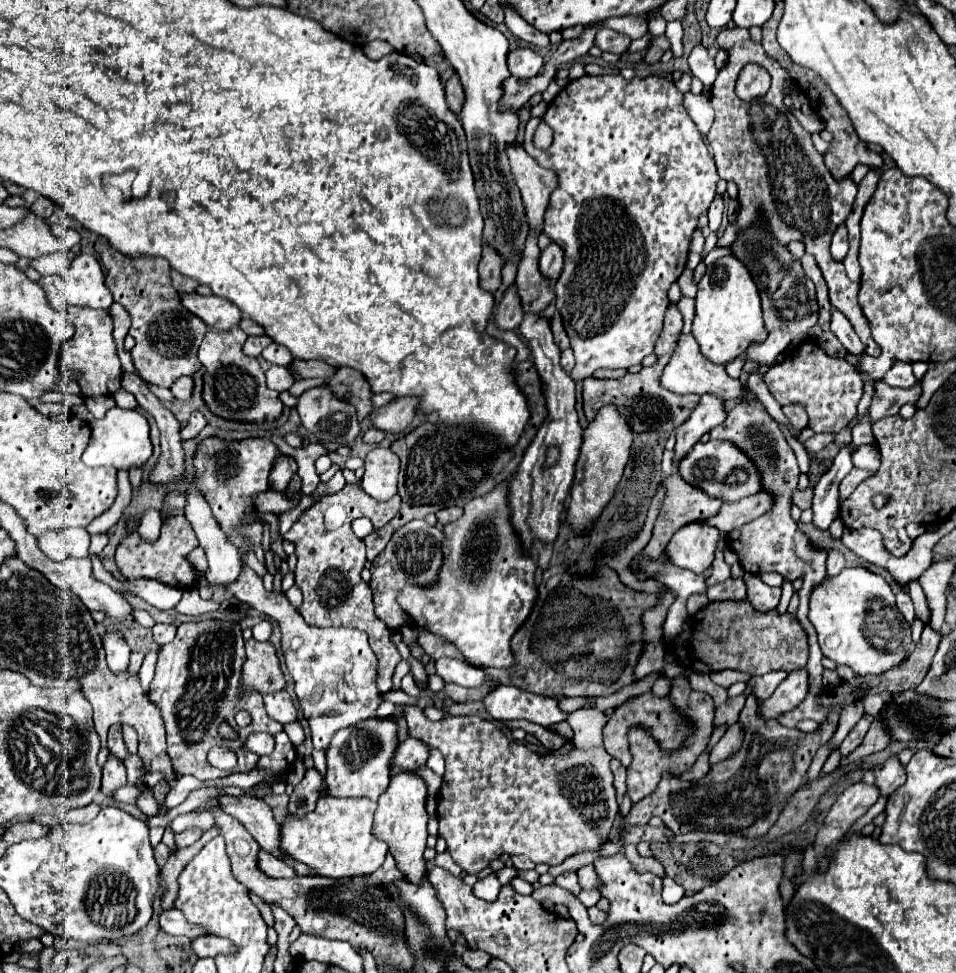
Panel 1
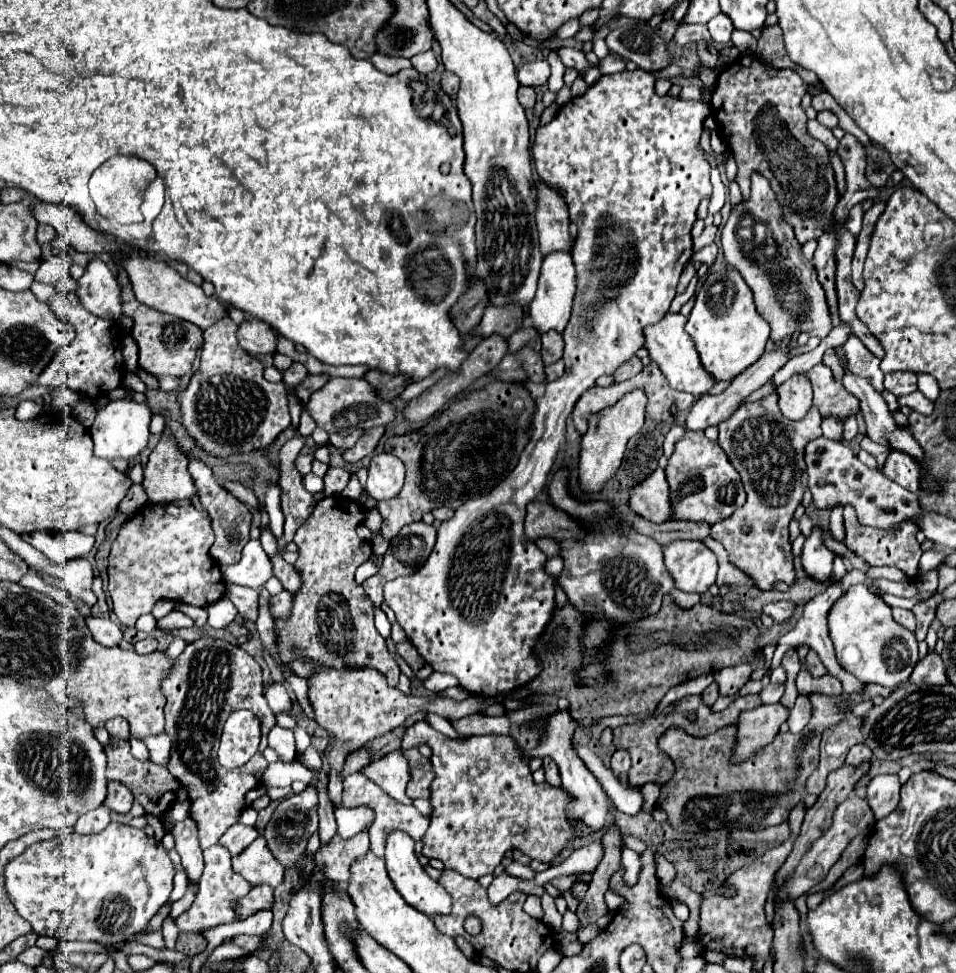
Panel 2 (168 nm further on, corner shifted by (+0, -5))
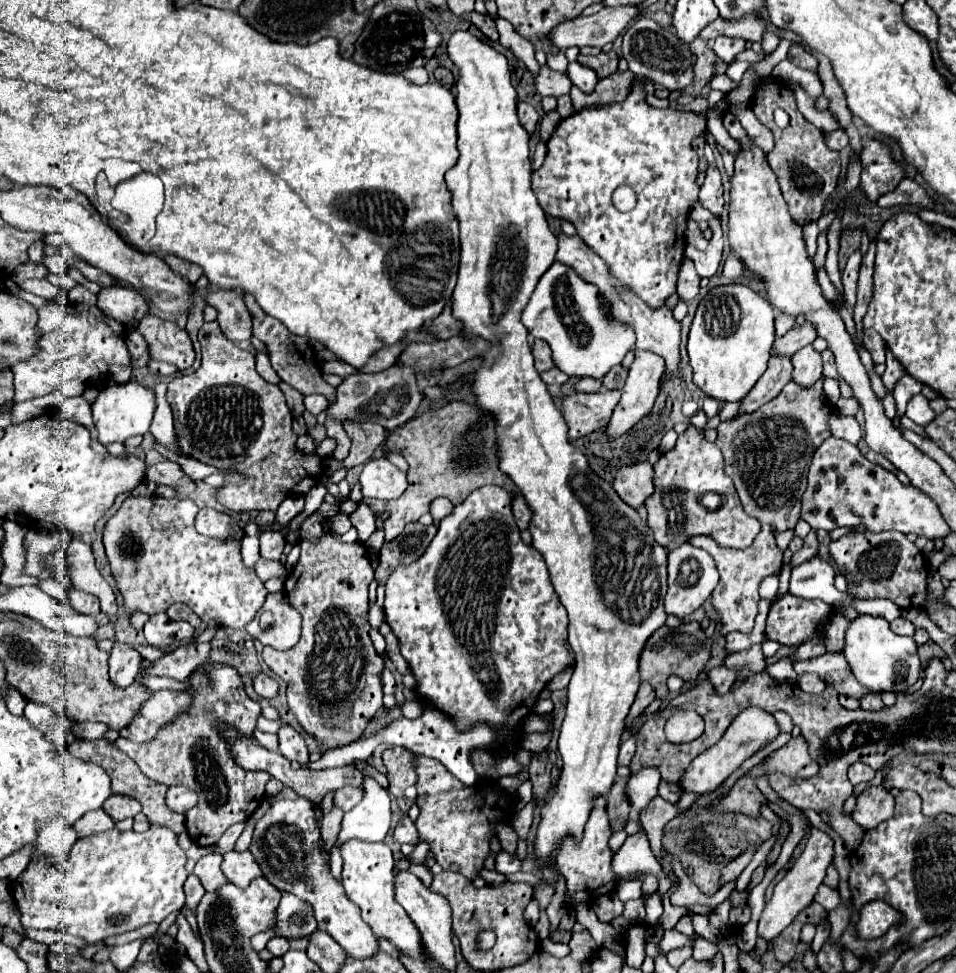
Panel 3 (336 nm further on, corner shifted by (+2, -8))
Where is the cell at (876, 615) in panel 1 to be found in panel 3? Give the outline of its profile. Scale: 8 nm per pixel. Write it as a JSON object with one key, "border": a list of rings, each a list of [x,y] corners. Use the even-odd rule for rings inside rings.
{"border":[[[862,614],[860,618],[852,620],[846,632],[844,656],[856,680],[872,690],[902,692],[910,688],[920,678],[920,672],[922,672],[922,662],[916,652],[916,642],[912,638],[894,634],[886,620],[870,614]]]}

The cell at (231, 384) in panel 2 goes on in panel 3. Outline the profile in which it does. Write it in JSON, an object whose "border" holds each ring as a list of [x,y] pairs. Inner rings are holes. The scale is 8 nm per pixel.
{"border":[[[208,322],[208,324],[204,324],[204,326],[198,330],[198,340],[200,340],[200,344],[202,344],[202,364],[200,364],[200,368],[198,368],[196,372],[192,372],[192,374],[172,378],[172,380],[168,382],[168,392],[166,392],[166,400],[168,400],[168,404],[170,404],[170,408],[172,408],[172,414],[174,414],[174,432],[176,432],[176,444],[178,444],[178,448],[180,448],[184,454],[188,454],[188,456],[192,456],[192,458],[196,458],[196,460],[200,460],[200,462],[204,462],[204,464],[210,464],[210,466],[216,466],[216,468],[224,470],[224,474],[240,474],[240,476],[242,476],[242,480],[240,480],[238,484],[224,482],[220,488],[216,488],[216,490],[218,490],[216,500],[218,500],[224,508],[228,508],[228,510],[234,510],[234,512],[272,510],[272,512],[274,512],[274,510],[284,502],[284,498],[292,496],[292,494],[302,494],[302,496],[308,494],[308,490],[310,490],[312,486],[316,486],[316,484],[320,482],[320,478],[324,476],[324,468],[322,468],[324,462],[322,462],[322,458],[320,458],[316,452],[314,452],[314,454],[304,454],[304,452],[300,452],[300,450],[296,448],[298,436],[296,436],[296,432],[292,430],[292,412],[290,412],[290,408],[286,406],[286,400],[284,400],[282,390],[280,390],[276,384],[268,384],[268,382],[256,372],[256,368],[254,368],[254,354],[252,354],[250,350],[240,348],[240,346],[234,344],[232,340],[228,340],[228,338],[222,334],[218,322]]]}

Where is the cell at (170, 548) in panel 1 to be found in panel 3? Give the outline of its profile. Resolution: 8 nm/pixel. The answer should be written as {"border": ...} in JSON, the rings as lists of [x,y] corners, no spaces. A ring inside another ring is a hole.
{"border":[[[128,496],[104,526],[104,546],[112,566],[112,576],[130,612],[140,608],[152,616],[156,612],[166,612],[176,602],[182,602],[190,606],[202,622],[214,620],[220,626],[244,628],[262,608],[268,590],[256,576],[254,568],[244,566],[240,556],[240,540],[234,540],[232,536],[228,536],[228,540],[208,538],[196,532],[194,528],[196,512],[198,506],[190,498]]]}

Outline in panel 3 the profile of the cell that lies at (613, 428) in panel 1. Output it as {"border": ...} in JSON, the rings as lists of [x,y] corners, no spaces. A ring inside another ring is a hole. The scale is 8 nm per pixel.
{"border":[[[634,350],[634,362],[628,368],[628,378],[626,378],[626,384],[622,388],[622,398],[620,398],[620,402],[618,402],[610,422],[606,426],[606,434],[610,436],[610,440],[616,440],[622,434],[626,434],[640,418],[644,418],[652,410],[652,406],[656,402],[656,396],[660,392],[660,380],[666,374],[664,368],[666,368],[666,362],[662,360],[662,356],[658,356],[654,352]]]}

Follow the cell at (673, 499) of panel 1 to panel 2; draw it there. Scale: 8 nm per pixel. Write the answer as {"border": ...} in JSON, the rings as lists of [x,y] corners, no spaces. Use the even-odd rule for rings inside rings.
{"border":[[[658,467],[646,481],[642,481],[638,487],[632,489],[630,509],[654,523],[664,523],[672,519],[670,489],[664,469]]]}

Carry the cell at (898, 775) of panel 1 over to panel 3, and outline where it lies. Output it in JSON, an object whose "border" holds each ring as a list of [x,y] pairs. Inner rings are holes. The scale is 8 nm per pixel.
{"border":[[[868,786],[858,798],[856,808],[852,812],[852,820],[864,828],[870,830],[878,826],[880,822],[892,818],[894,814],[894,798],[884,786]]]}

